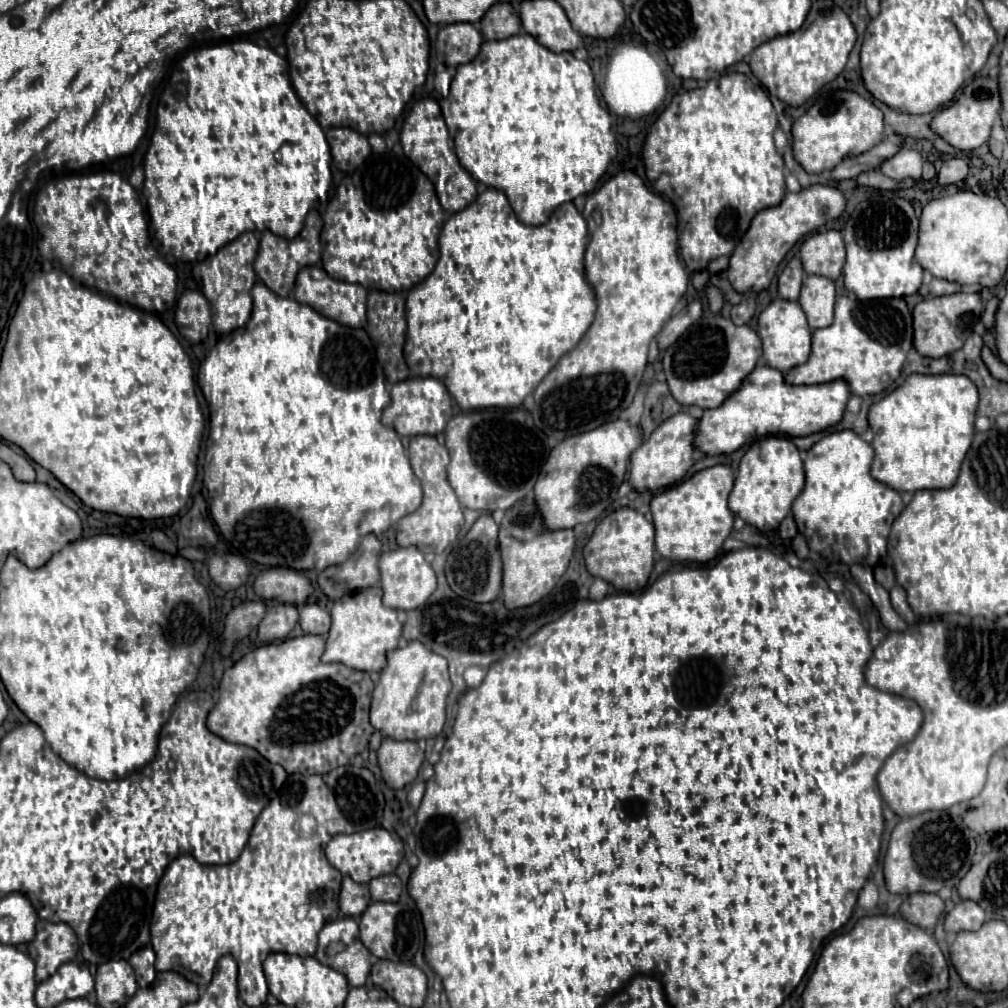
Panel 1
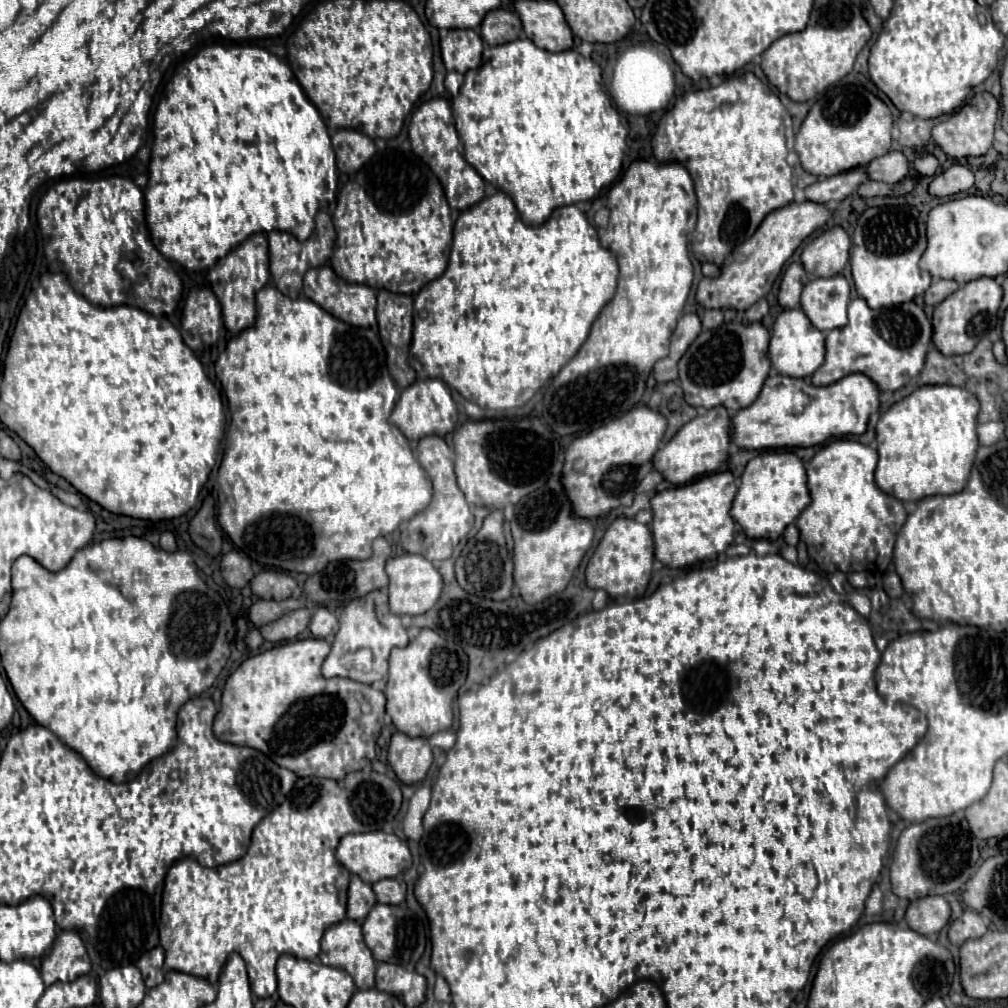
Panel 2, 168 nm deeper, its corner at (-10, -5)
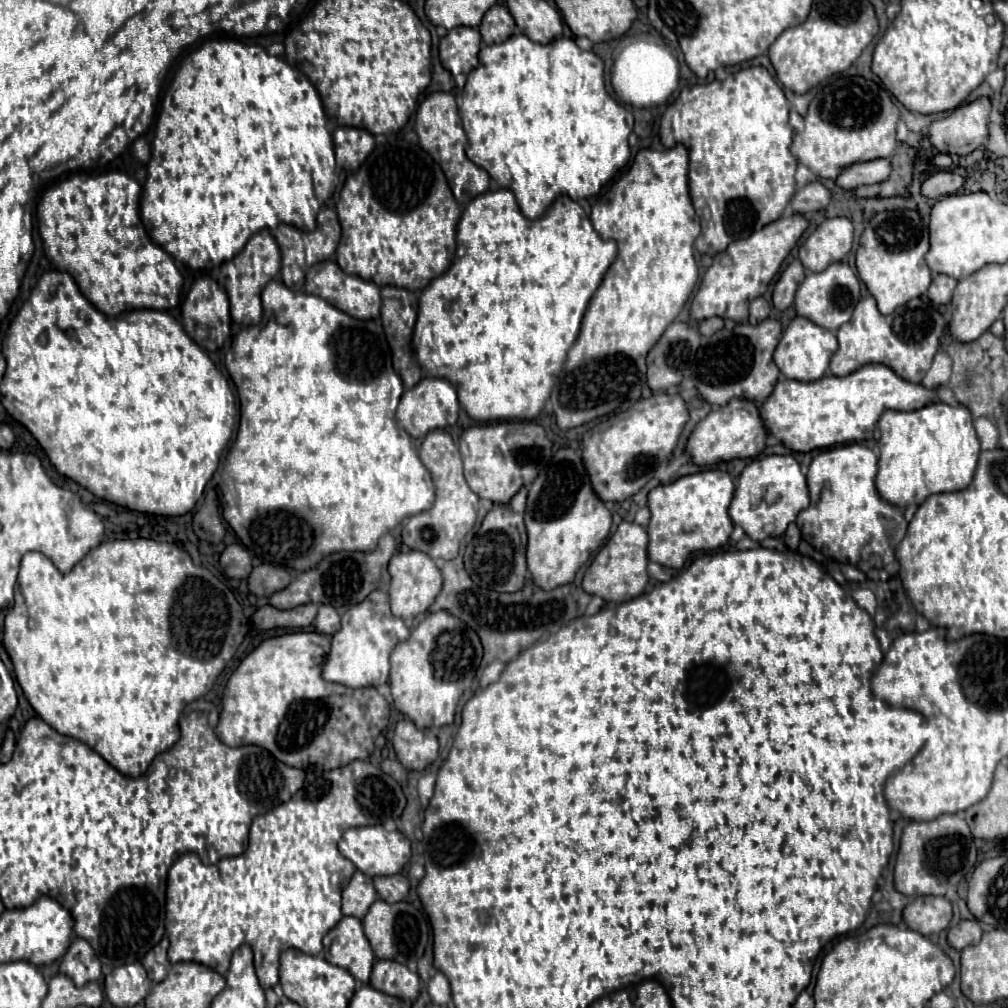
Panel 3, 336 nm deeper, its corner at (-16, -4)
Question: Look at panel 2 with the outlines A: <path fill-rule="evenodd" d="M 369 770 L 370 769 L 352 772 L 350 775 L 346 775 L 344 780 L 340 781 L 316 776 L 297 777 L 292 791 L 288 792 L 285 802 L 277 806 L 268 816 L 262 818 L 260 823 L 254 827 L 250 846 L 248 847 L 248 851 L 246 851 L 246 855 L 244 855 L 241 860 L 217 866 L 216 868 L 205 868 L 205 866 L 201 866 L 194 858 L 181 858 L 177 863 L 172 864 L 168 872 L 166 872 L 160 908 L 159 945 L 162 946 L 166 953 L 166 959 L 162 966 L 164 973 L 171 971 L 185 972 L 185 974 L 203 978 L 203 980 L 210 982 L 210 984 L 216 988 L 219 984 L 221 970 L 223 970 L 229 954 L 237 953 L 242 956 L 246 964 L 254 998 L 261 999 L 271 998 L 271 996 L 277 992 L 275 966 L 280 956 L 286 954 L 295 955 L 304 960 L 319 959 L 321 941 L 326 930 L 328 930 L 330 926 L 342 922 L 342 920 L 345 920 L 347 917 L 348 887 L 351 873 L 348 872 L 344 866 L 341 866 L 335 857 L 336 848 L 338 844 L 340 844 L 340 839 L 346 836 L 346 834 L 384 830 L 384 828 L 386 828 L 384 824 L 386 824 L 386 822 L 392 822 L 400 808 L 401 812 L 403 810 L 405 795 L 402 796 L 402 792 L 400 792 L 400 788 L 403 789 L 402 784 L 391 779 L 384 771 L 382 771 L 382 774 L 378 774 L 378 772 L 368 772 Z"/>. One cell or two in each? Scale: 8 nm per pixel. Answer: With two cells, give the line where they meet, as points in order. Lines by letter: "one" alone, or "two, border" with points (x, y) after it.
A: one

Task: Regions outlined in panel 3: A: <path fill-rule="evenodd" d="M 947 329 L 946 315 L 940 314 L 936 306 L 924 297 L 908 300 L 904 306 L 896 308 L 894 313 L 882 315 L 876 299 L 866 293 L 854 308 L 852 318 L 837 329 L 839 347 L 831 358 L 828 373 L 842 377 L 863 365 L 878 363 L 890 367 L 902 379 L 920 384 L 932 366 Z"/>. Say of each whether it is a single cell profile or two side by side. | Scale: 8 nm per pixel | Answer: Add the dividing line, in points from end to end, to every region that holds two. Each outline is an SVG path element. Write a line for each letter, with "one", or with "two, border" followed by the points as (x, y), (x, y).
A: one

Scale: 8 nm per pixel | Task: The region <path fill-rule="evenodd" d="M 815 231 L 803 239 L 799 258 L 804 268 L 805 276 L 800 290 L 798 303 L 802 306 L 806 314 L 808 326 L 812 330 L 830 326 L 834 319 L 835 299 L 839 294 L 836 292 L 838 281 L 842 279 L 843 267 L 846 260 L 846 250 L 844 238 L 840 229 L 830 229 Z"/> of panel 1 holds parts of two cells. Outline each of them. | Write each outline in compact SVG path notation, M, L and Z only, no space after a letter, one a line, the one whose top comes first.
M840 229L815 231L803 239L799 258L805 274L820 275L838 283L846 260L844 238Z
M805 274L798 303L812 330L830 326L834 319L837 283L828 277Z

